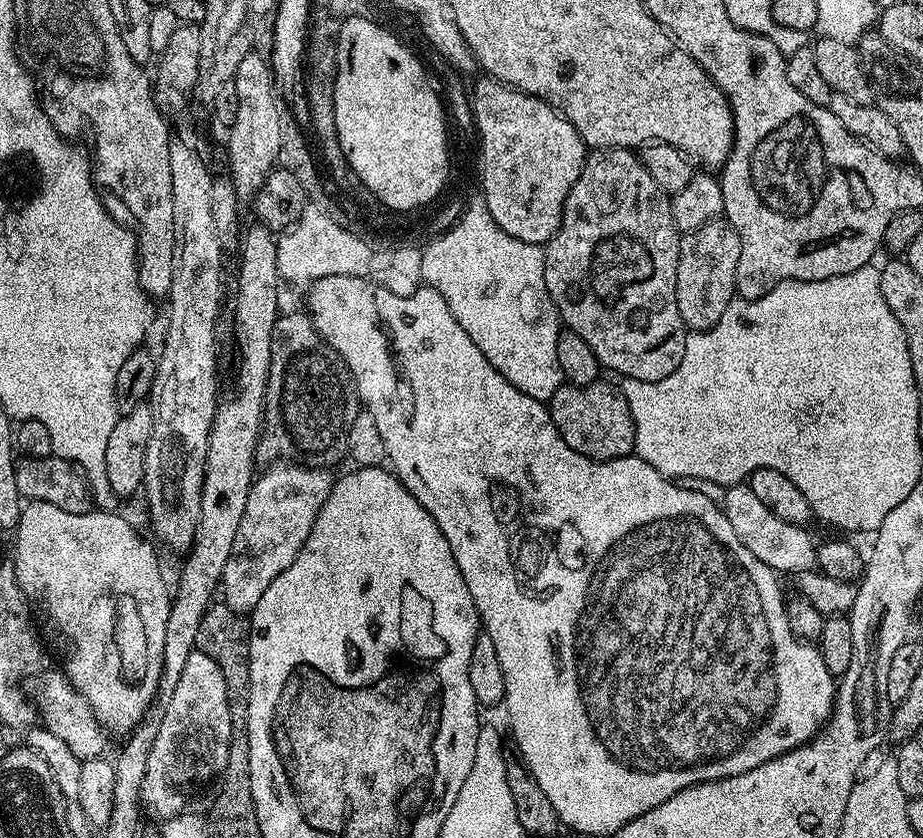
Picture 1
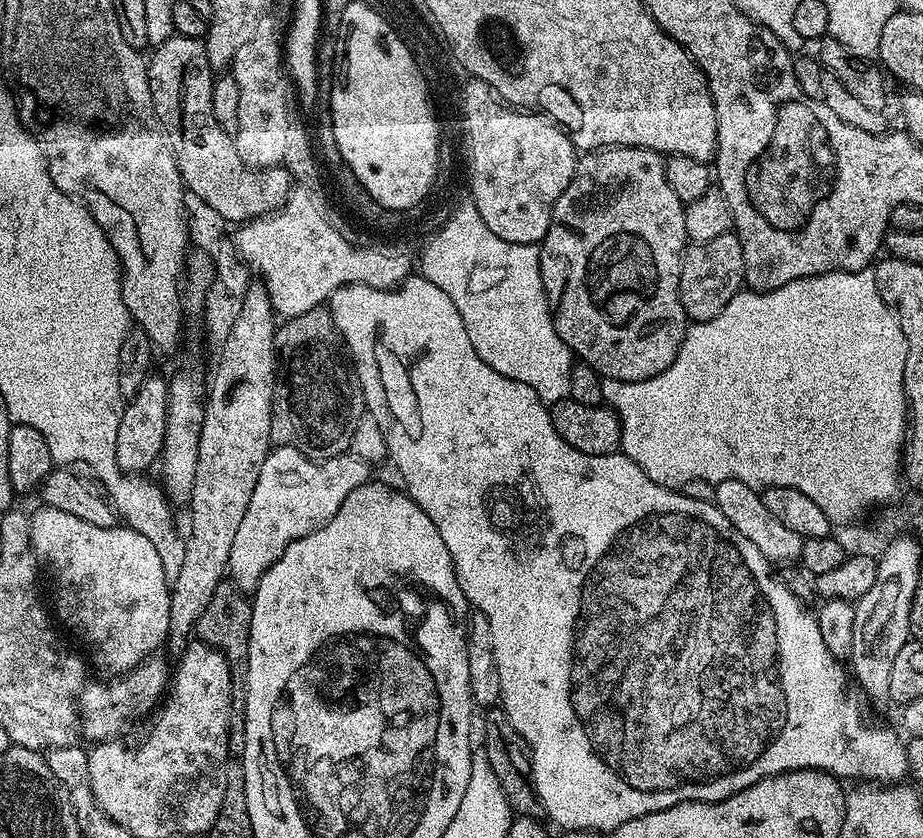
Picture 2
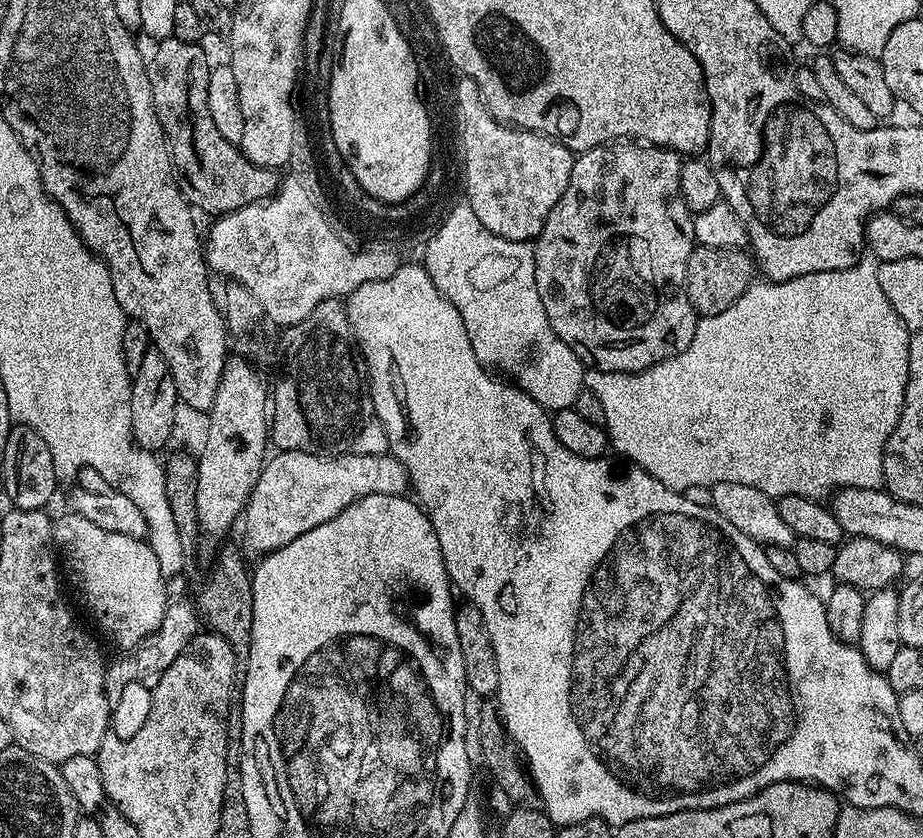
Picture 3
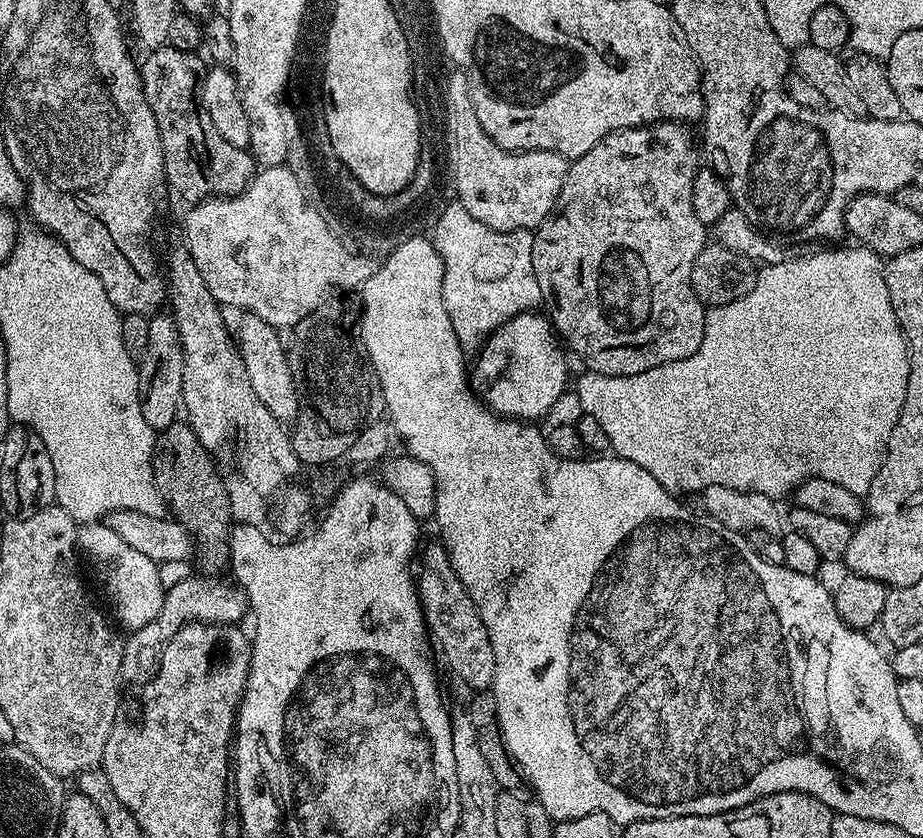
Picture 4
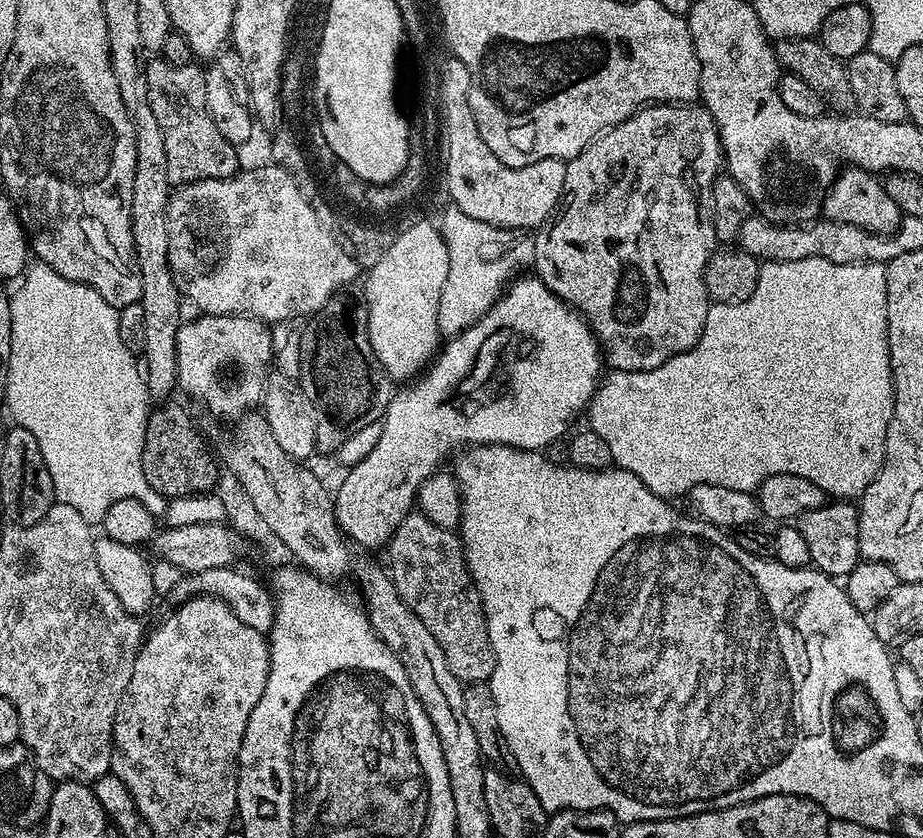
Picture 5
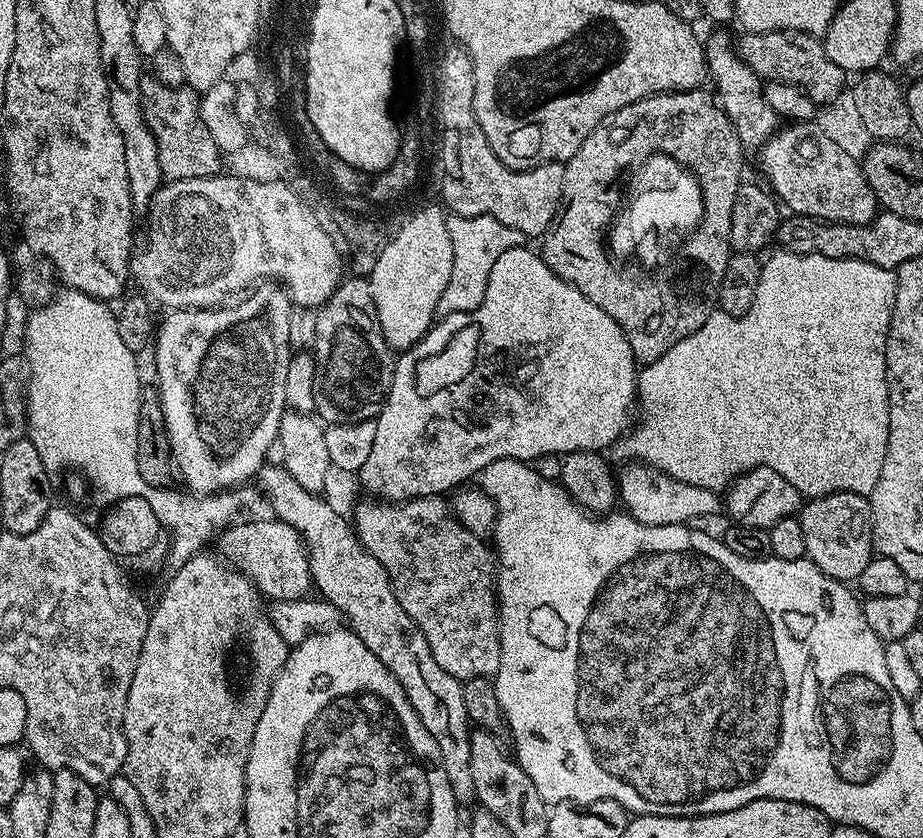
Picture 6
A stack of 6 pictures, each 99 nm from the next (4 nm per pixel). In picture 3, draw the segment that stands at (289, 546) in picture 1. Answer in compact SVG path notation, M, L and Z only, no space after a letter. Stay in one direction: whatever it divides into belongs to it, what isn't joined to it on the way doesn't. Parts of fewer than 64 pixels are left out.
M282 452L269 459L260 472L258 482L242 513L244 544L252 552L267 554L294 542L302 534L330 522L346 506L370 494L403 496L410 481L402 462L392 455L317 454L314 452Z

